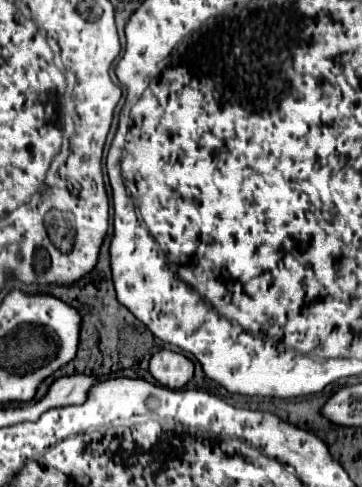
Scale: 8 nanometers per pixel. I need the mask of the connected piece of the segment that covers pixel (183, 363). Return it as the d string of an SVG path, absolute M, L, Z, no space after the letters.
M160 350L150 360L150 374L166 388L182 388L194 376L194 364L180 352Z

